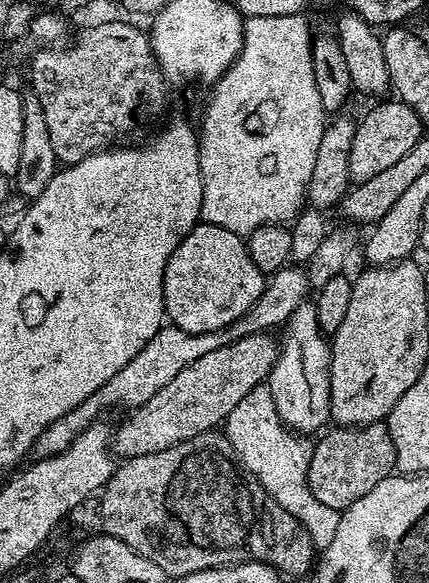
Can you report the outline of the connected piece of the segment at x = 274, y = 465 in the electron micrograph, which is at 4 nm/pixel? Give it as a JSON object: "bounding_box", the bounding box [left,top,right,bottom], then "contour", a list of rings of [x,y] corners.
{"bounding_box":[225,383,340,549],"contour":[[[266,383],[249,390],[249,394],[233,406],[225,421],[225,435],[233,446],[235,456],[243,463],[244,470],[257,478],[259,485],[270,494],[273,502],[277,502],[277,506],[281,506],[281,510],[289,510],[289,514],[301,522],[315,549],[327,548],[329,542],[333,542],[333,534],[337,534],[340,513],[313,498],[313,490],[309,490],[307,481],[312,441],[284,424]]]}

